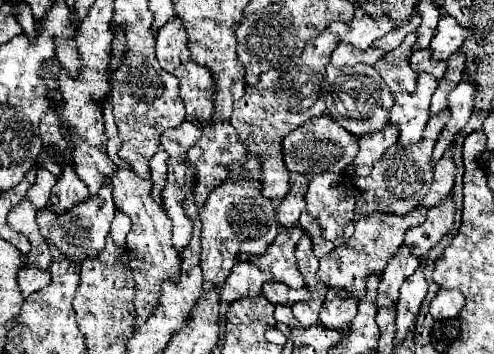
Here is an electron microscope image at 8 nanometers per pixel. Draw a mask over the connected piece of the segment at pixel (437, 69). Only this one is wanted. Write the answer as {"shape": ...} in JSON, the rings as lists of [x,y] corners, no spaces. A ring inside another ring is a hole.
{"shape":[[[419,50],[419,52],[415,52],[415,54],[411,56],[409,64],[411,64],[413,72],[417,72],[417,74],[427,72],[427,74],[435,76],[437,80],[445,74],[445,68],[447,68],[447,62],[437,62],[437,60],[433,60],[433,58],[429,56],[429,50]]]}

